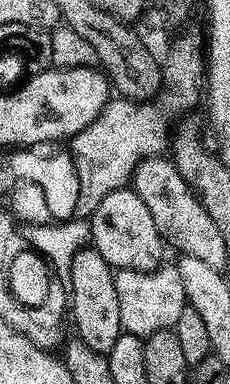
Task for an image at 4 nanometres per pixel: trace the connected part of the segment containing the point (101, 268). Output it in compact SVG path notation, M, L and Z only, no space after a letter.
M93 247L77 251L72 261L72 285L69 288L69 321L75 324L74 336L93 351L104 355L113 351L113 343L122 335L121 310L117 307L115 270Z

